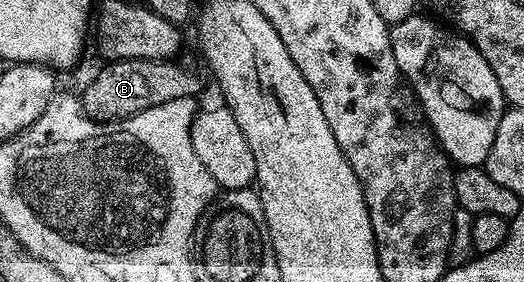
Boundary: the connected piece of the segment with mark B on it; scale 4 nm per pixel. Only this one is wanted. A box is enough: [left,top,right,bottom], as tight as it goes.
[80,58,201,122]

